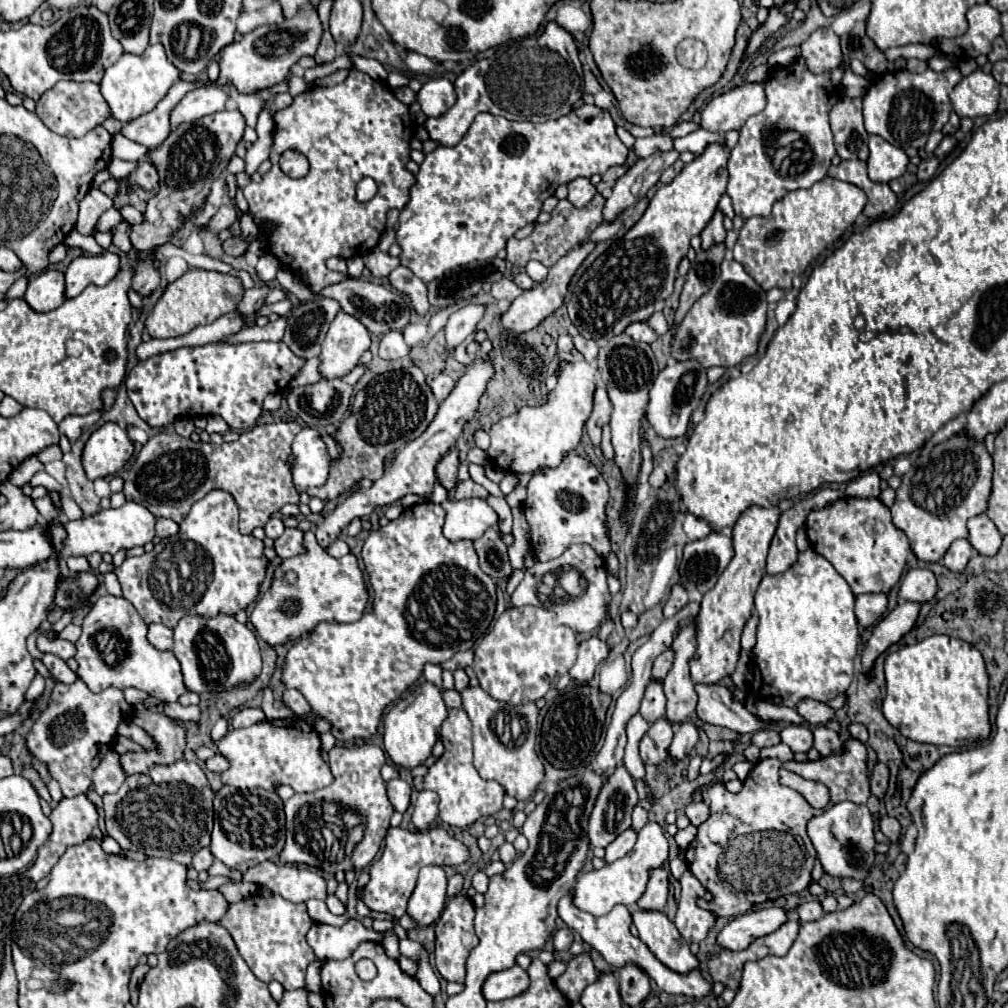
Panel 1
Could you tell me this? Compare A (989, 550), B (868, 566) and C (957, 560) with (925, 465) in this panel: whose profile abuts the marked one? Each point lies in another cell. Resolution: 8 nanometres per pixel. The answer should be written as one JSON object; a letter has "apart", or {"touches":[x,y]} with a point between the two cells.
{"A":{"touches":[970,519]},"B":{"touches":[900,529]},"C":{"touches":[950,545]}}

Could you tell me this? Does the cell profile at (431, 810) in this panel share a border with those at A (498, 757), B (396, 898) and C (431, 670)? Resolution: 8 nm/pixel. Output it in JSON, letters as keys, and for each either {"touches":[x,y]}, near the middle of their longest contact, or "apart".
{"A":"apart","B":{"touches":[421,829]},"C":"apart"}

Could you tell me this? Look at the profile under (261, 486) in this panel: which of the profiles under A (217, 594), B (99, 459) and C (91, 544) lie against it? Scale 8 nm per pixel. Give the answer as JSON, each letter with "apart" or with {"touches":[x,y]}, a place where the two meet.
{"A":{"touches":[234,502]},"B":{"touches":[128,463]},"C":{"touches":[143,504]}}

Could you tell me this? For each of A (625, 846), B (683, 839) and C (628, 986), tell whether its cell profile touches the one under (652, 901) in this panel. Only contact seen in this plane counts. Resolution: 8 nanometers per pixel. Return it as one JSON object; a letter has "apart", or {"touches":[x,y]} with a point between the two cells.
{"A":"apart","B":"apart","C":"apart"}

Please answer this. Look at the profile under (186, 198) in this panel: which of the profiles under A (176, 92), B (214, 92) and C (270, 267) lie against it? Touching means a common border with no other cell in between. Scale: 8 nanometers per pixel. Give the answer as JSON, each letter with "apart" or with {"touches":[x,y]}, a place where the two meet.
{"A":{"touches":[162,141]},"B":{"touches":[198,119]},"C":"apart"}

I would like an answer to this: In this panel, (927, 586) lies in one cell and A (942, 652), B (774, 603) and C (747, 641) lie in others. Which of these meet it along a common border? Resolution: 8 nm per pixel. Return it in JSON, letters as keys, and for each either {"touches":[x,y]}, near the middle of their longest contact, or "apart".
{"A":"apart","B":"apart","C":"apart"}

